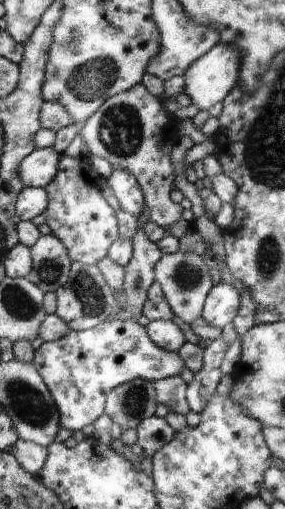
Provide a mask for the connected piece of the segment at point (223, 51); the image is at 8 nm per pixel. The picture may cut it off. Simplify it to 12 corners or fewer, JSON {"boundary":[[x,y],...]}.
{"boundary":[[217,43],[183,75],[209,111],[239,85],[235,47]]}

